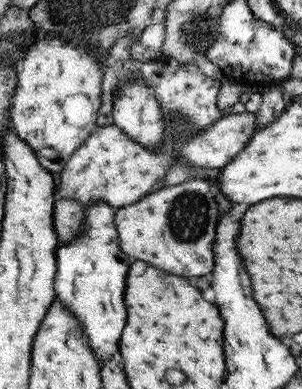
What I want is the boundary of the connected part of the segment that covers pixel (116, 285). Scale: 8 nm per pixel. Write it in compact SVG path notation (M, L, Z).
M99 202L87 207L85 233L79 235L73 243L61 243L58 249L58 279L56 280L57 300L61 301L82 324L91 347L99 355L102 363L109 363L119 357L121 331L125 327L125 291L130 265L133 259L122 251L118 238L115 214L117 210L111 203Z

